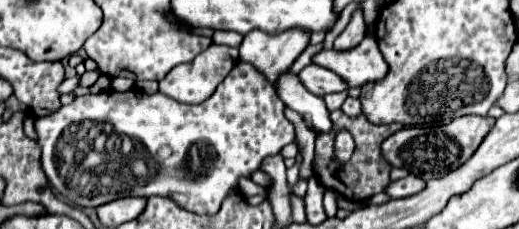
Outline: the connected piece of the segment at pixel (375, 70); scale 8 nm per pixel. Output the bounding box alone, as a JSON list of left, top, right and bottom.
[312,35,388,87]

